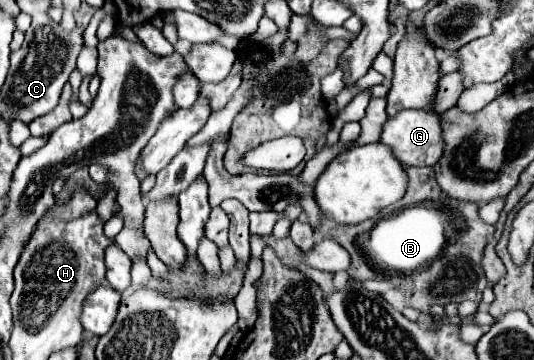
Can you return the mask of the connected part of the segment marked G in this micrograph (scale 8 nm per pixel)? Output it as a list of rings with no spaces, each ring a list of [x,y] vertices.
[[[405,109],[401,113],[397,113],[395,117],[387,119],[383,133],[381,133],[381,143],[389,145],[393,149],[393,155],[397,155],[397,159],[403,165],[427,165],[433,167],[439,157],[443,155],[443,147],[445,141],[441,137],[441,115],[439,113],[431,113],[431,111],[417,111],[417,109]]]

